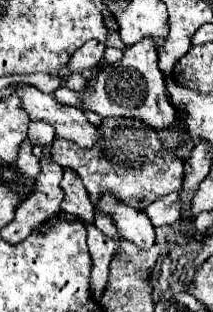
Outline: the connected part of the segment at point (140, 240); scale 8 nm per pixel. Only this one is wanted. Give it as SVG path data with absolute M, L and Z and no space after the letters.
M108 194L102 196L100 208L104 208L104 212L114 218L120 238L136 244L142 250L150 248L156 242L154 226L150 224L146 212L138 212L134 208L128 208L126 204L116 204L116 200L112 200L112 196Z

